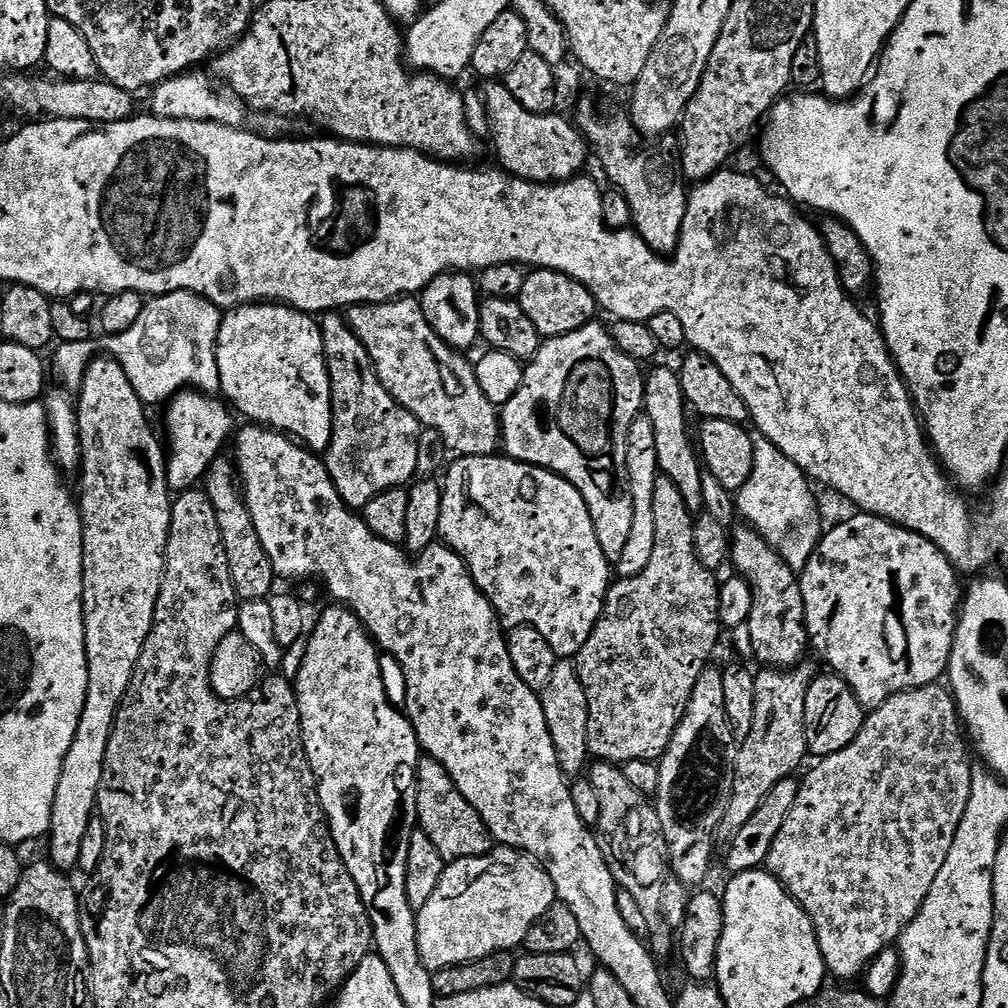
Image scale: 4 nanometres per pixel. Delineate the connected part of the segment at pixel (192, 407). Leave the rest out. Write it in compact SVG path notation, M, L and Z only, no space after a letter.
M199 390L177 392L167 401L166 407L168 407L168 440L166 436L168 487L182 493L195 489L207 476L208 467L223 453L220 451L223 450L224 443L227 440L229 443L234 432L233 413L226 407L223 399Z

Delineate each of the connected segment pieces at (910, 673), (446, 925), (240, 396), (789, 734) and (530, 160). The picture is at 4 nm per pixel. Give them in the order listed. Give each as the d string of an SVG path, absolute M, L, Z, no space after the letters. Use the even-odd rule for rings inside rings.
M855 513L856 516L836 525L829 533L821 537L820 544L813 552L809 562L800 572L799 581L802 590L804 621L808 627L808 639L811 651L817 652L831 671L840 676L850 686L858 702L866 710L882 706L894 694L909 692L915 688L924 688L928 684L937 683L947 671L948 660L952 656L953 642L956 640L956 626L959 623L959 610L962 606L963 589L960 588L959 573L946 558L944 552L938 550L932 542L918 532L893 524L884 517L868 513Z
M503 846L493 847L484 856L453 860L438 882L438 890L430 894L430 902L416 912L418 954L431 973L486 958L491 952L519 949L526 934L550 906L557 903L556 891L548 872L533 857Z
M279 302L242 304L223 313L218 338L216 361L223 399L249 421L274 428L295 438L317 454L327 453L332 437L332 387L324 361L324 339L319 323L309 313L299 312Z
M808 662L787 670L760 671L755 673L754 724L749 736L737 747L732 797L718 829L719 839L724 842L731 842L738 830L754 818L754 810L762 806L778 782L797 775L804 756L809 755L804 733L804 699L814 679L814 671Z
M492 82L488 89L483 89L482 95L484 97L484 103L488 105L488 122L490 125L490 140L493 140L496 143L496 152L500 155L499 163L503 165L507 171L511 172L514 176L521 176L523 180L532 180L536 184L550 184L553 182L559 182L561 180L570 180L574 176L581 175L585 171L584 163L587 162L588 156L590 160L590 145L587 140L584 139L584 133L580 131L579 128L576 127L575 123L571 119L568 120L564 116L556 116L557 114L553 114L552 112L531 112L510 92L504 82Z

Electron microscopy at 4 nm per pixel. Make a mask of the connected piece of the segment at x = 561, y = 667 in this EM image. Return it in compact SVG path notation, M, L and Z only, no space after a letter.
M557 659L554 674L550 674L550 682L546 682L546 686L543 692L539 693L539 697L542 702L542 710L546 714L546 726L550 730L552 745L558 754L560 769L564 771L565 777L579 777L585 771L590 760L588 703L586 702L586 690L582 686L582 678L571 659Z

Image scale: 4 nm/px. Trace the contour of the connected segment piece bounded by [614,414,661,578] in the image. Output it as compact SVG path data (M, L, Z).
M645 414L637 417L630 426L626 438L626 470L628 471L628 493L632 495L632 509L634 510L634 521L630 526L630 539L626 546L615 557L614 568L620 571L621 577L627 578L642 574L650 562L650 554L654 554L654 485L652 472L661 475L658 455L655 449L654 428L651 426L650 418Z

